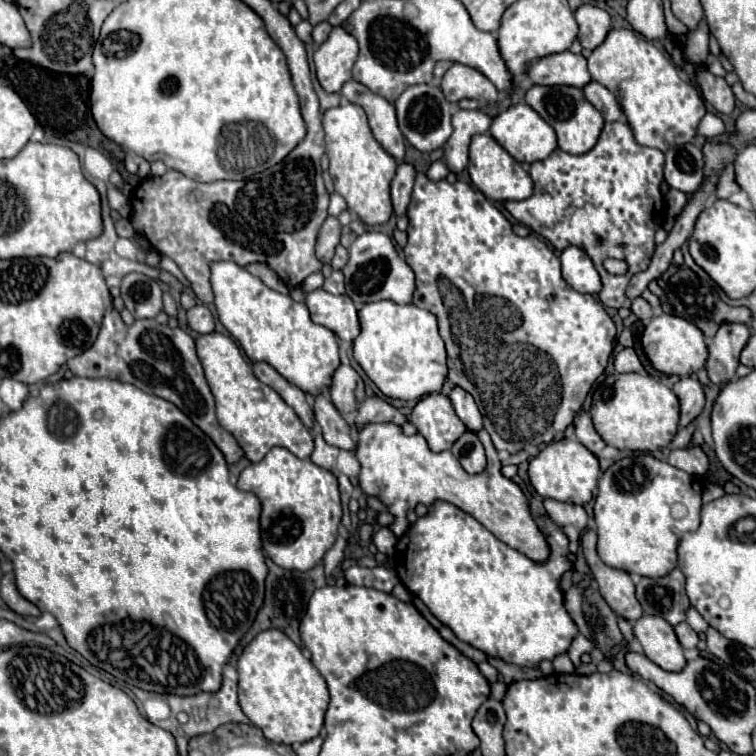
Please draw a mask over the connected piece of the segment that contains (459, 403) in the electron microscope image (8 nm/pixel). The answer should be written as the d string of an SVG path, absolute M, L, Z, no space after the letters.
M454 386L450 390L448 398L452 400L452 406L454 406L456 414L460 416L460 420L466 424L466 428L472 432L478 432L482 428L482 414L480 414L474 398L460 386Z

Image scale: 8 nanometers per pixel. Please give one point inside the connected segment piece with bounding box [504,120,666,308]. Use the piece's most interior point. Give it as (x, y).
(607, 202)

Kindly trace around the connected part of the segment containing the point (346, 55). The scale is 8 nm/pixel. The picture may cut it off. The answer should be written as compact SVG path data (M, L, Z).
M334 26L326 42L314 52L316 76L326 92L340 92L342 84L352 78L352 66L358 58L358 42L344 28Z

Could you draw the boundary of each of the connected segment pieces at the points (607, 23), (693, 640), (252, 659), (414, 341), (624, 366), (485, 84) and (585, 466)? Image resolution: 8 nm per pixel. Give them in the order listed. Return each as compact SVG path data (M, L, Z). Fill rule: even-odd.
M584 4L578 8L578 26L580 26L580 32L578 32L578 42L586 48L586 50L594 50L598 48L610 28L612 28L612 20L610 20L610 14L598 6L590 6L590 4Z
M686 622L674 626L674 632L676 632L676 636L678 636L678 640L680 640L680 644L682 644L684 648L696 648L696 644L698 644L698 634L696 634Z
M280 630L260 632L238 660L238 700L244 714L276 744L308 742L316 738L328 708L328 686L302 650Z
M378 300L364 304L358 316L362 320L362 332L354 340L354 358L384 396L420 400L442 390L448 374L446 348L438 332L438 318L432 312L414 304L398 306L392 300Z
M634 348L620 350L616 354L616 358L614 358L614 368L616 368L616 372L638 372L638 374L644 374L644 366L638 360Z
M452 64L444 74L440 88L450 102L458 102L462 98L484 100L488 104L498 102L498 90L494 84L490 84L490 80L486 80L478 70L464 64Z
M562 438L558 442L548 444L536 458L530 460L530 468L528 468L530 484L542 498L552 498L570 504L590 502L595 495L601 474L598 458L574 438Z

